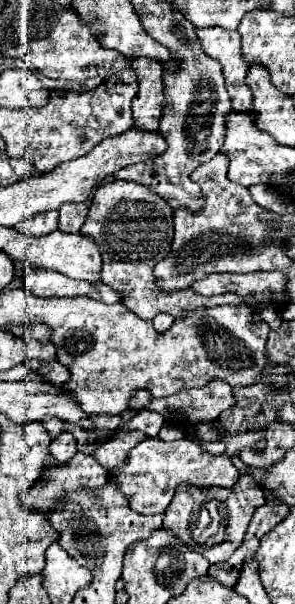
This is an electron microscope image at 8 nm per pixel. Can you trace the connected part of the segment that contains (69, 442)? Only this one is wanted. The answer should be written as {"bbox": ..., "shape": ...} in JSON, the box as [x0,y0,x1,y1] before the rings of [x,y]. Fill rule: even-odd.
{"bbox":[49,432,77,464],"shape":[[[63,432],[61,436],[57,436],[49,446],[49,454],[53,458],[57,458],[61,464],[71,460],[71,456],[75,456],[75,452],[77,452],[77,442],[75,442],[75,436],[69,432]]]}

